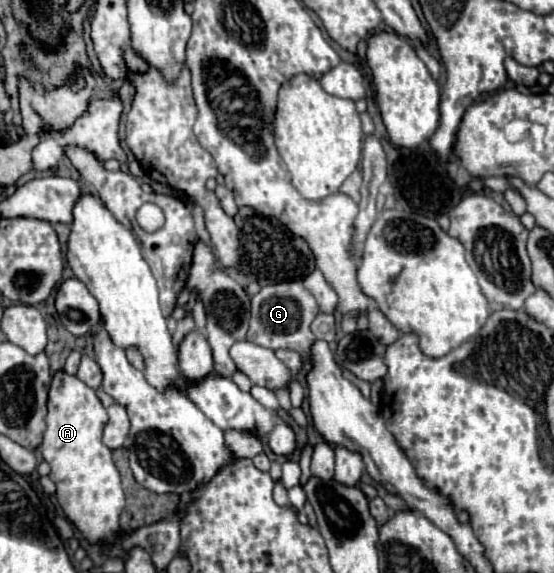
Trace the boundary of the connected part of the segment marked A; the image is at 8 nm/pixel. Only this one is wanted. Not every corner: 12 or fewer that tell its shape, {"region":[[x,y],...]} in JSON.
{"region":[[59,370],[41,456],[65,516],[119,546],[125,506],[107,412]]}

